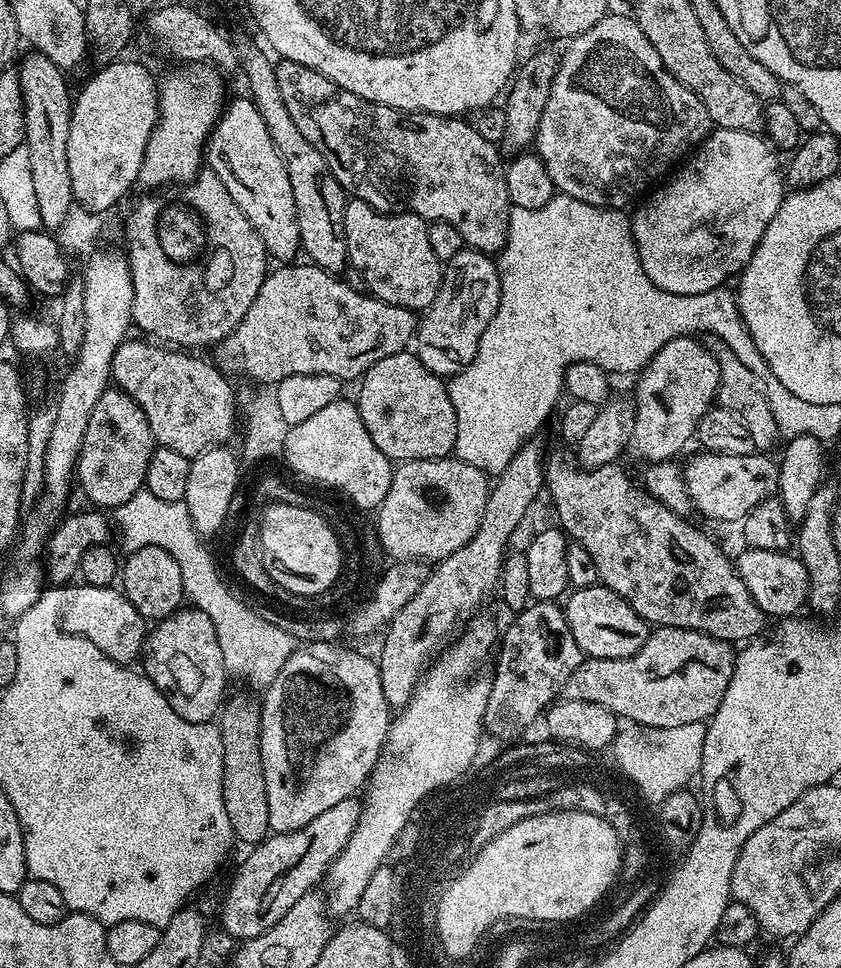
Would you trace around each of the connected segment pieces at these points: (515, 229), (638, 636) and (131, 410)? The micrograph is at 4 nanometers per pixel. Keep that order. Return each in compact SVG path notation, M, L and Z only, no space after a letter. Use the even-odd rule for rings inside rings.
M553 194L550 202L537 208L513 207L509 211L506 242L498 253L500 305L496 317L486 326L472 361L447 381L456 415L455 459L478 466L485 474L499 474L510 466L510 458L521 446L537 435L548 415L557 411L560 394L565 391L565 372L571 364L588 362L609 374L636 374L666 342L679 336L713 332L760 384L766 380L772 384L774 374L746 330L735 291L721 286L706 290L706 294L683 296L656 288L642 270L632 222L624 215L619 208L590 206L563 194Z
M599 582L588 588L569 591L562 607L566 614L566 622L570 626L570 634L574 634L574 642L578 642L578 646L588 658L626 658L644 645L650 631L650 625L623 598Z
M108 387L102 398L98 398L82 438L80 459L76 462L74 473L78 488L84 491L90 503L100 508L114 510L130 502L130 498L144 488L146 466L150 466L155 447L157 442L152 436L150 422L146 422L146 414L142 414L138 402L119 388Z

